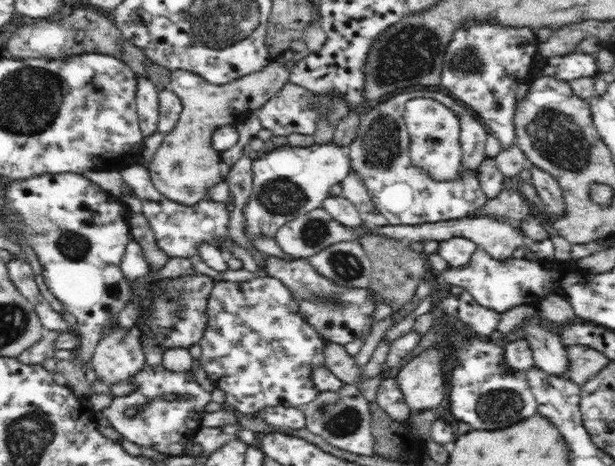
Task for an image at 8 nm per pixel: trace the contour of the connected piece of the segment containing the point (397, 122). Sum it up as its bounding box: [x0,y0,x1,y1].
[348,89,489,226]

